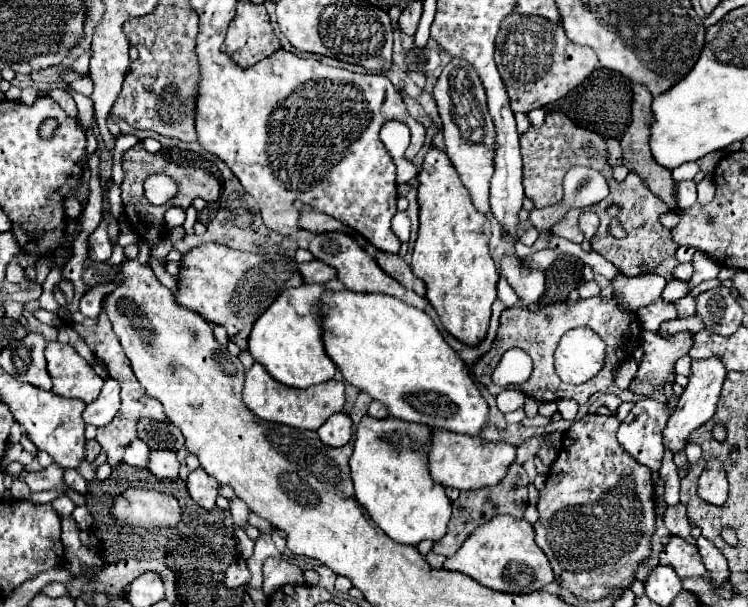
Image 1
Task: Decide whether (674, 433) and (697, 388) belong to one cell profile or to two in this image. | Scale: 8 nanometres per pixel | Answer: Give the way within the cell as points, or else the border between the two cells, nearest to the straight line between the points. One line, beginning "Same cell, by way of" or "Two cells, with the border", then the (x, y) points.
Same cell, by way of (690, 411)

